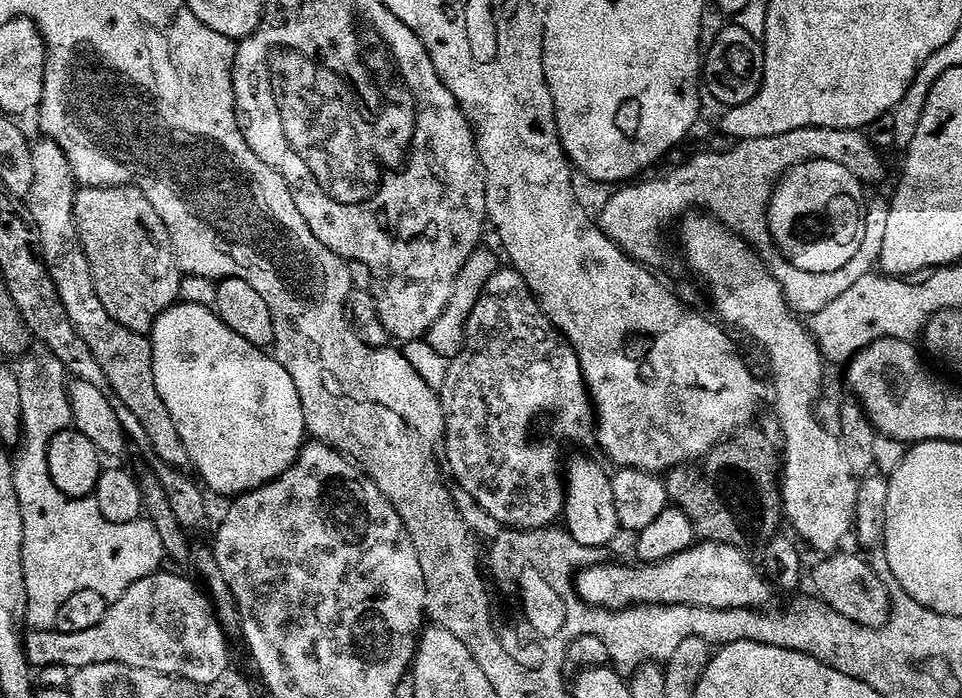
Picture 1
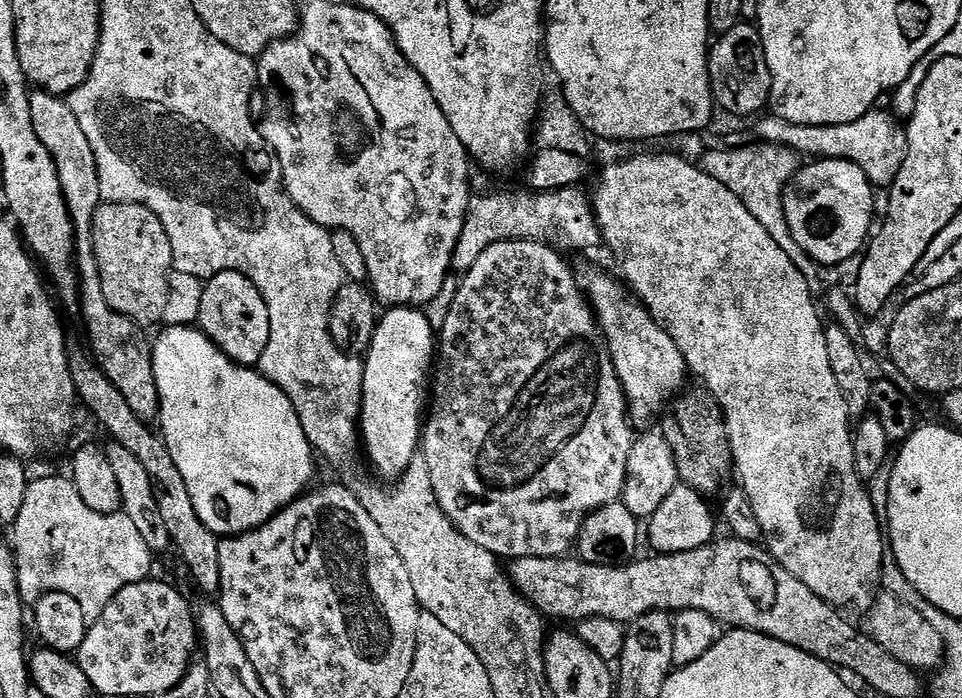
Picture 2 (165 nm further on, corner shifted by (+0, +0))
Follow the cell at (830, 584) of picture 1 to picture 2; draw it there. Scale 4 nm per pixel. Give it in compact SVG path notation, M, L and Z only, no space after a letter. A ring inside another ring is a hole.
M880 594L875 597L867 616L866 631L868 635L899 664L910 666L921 674L931 673L943 665L946 657L942 634L938 634L938 630L934 630L934 626L930 626L930 622L919 607L916 609L914 605L907 604L906 601L899 600L896 596Z

